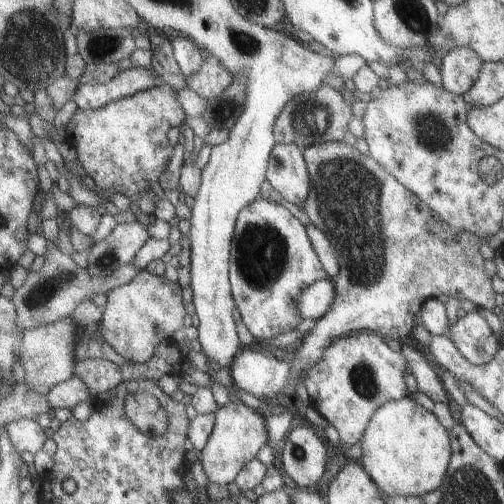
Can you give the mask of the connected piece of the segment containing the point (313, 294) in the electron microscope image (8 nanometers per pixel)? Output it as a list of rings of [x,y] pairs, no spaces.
[[[334,278],[312,284],[312,288],[308,288],[304,296],[300,296],[300,316],[304,316],[306,320],[314,318],[317,321],[324,318],[336,304],[338,295],[339,289]]]

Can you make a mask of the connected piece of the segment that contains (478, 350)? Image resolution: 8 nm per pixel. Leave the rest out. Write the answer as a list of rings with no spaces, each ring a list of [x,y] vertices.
[[[478,310],[467,312],[454,322],[447,335],[458,345],[468,362],[476,366],[490,363],[501,343]]]

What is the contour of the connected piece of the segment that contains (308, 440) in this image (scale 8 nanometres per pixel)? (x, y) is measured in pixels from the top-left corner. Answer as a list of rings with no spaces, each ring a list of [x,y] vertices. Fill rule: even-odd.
[[[310,426],[297,427],[287,438],[280,465],[291,483],[312,490],[328,472],[330,450],[324,438]]]

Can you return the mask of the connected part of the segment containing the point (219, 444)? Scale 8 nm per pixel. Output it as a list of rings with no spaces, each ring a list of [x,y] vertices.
[[[230,402],[224,405],[217,412],[217,423],[212,440],[202,451],[204,470],[214,484],[230,484],[234,482],[240,472],[244,470],[254,460],[258,458],[260,450],[270,442],[270,432],[268,432],[268,422],[263,413],[241,402]]]

